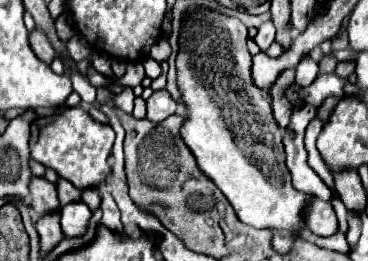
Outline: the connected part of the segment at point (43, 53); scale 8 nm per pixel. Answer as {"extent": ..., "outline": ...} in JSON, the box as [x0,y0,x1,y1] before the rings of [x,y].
{"extent":[28,26,56,64],"outline":[[[38,26],[28,34],[28,42],[38,60],[42,60],[44,64],[52,64],[52,60],[56,58],[56,52],[54,52],[50,40],[44,36],[44,32]]]}

